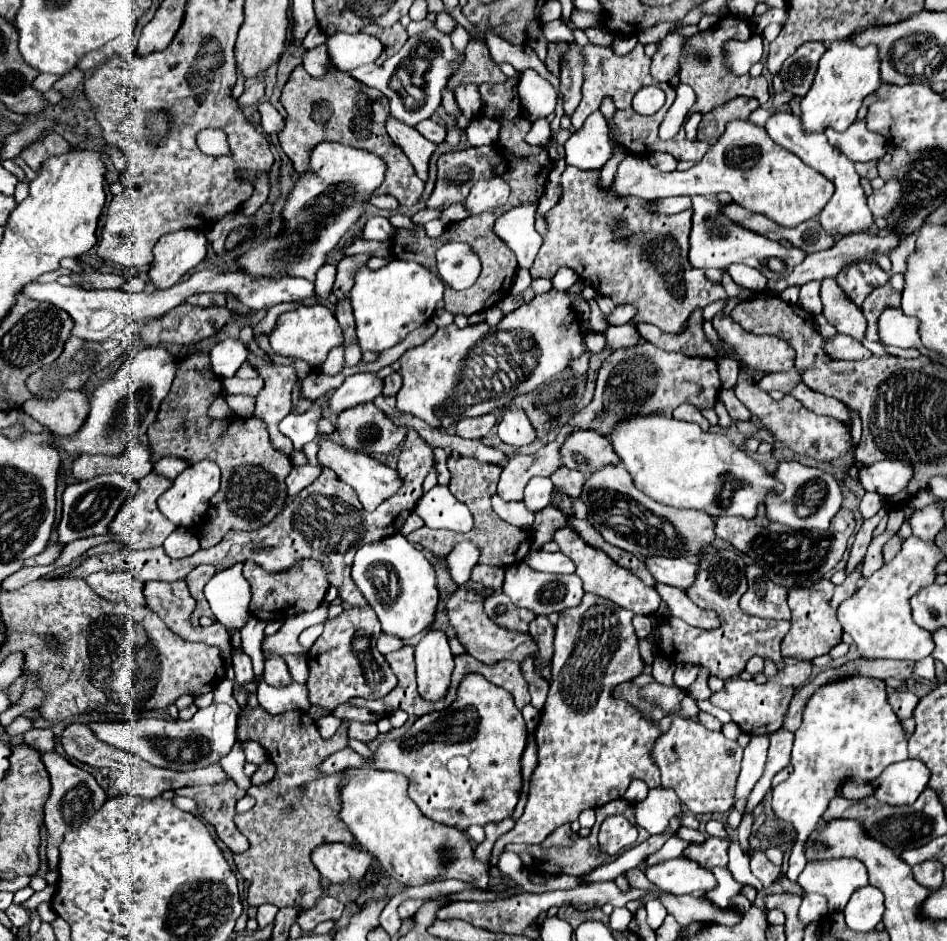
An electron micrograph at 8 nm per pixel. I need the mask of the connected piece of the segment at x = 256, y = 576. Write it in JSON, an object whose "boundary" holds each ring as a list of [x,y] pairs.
{"boundary":[[[246,561],[242,573],[252,587],[252,601],[248,607],[250,615],[262,621],[286,619],[302,611],[314,611],[324,601],[324,595],[330,587],[326,579],[326,571],[322,571],[322,565],[318,561],[302,561],[298,563],[298,567],[292,567],[290,571],[280,571],[280,573],[262,571],[262,567],[258,567],[256,563]]]}

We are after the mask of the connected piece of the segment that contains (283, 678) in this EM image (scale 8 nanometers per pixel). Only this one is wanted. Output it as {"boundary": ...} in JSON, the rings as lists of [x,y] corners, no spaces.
{"boundary":[[[268,655],[266,657],[266,665],[264,665],[264,681],[274,685],[274,687],[284,687],[284,685],[290,685],[294,683],[290,671],[288,671],[288,665],[282,657],[276,657],[276,655]]]}

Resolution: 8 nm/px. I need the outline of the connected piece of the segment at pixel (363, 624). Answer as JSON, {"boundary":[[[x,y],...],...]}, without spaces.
{"boundary":[[[348,607],[338,617],[328,619],[324,623],[322,635],[308,651],[308,701],[314,705],[322,705],[326,711],[332,711],[352,697],[378,699],[388,695],[398,681],[390,671],[384,655],[376,649],[376,639],[380,633],[380,623],[370,607],[362,611]]]}

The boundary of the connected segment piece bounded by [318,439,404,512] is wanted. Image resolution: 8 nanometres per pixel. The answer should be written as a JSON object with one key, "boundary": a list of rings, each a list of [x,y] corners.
{"boundary":[[[320,439],[318,445],[320,445],[320,451],[318,451],[320,465],[330,467],[344,483],[352,485],[354,491],[358,493],[363,508],[368,512],[372,512],[372,509],[378,507],[382,501],[396,495],[404,485],[404,479],[398,475],[396,469],[386,467],[384,463],[376,461],[374,457],[370,457],[366,453],[350,453],[340,443],[332,443],[332,441],[326,441],[326,439]]]}

